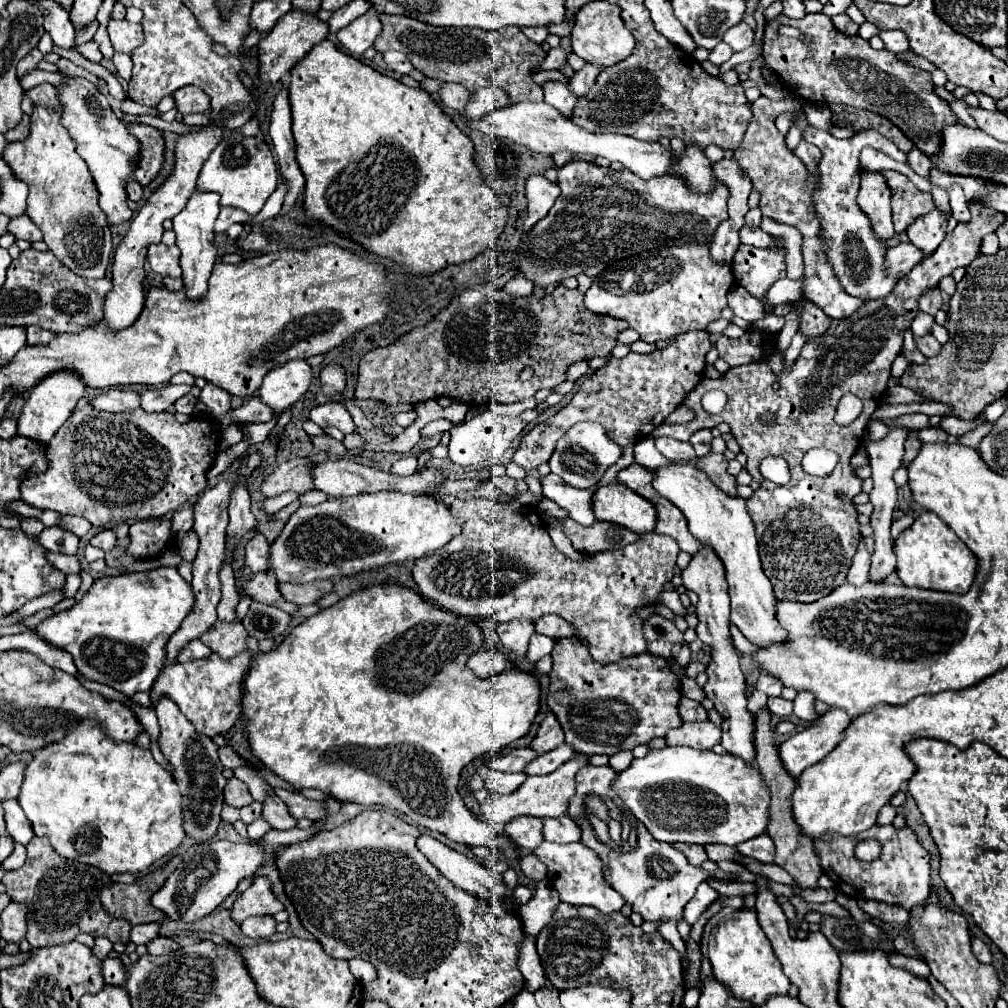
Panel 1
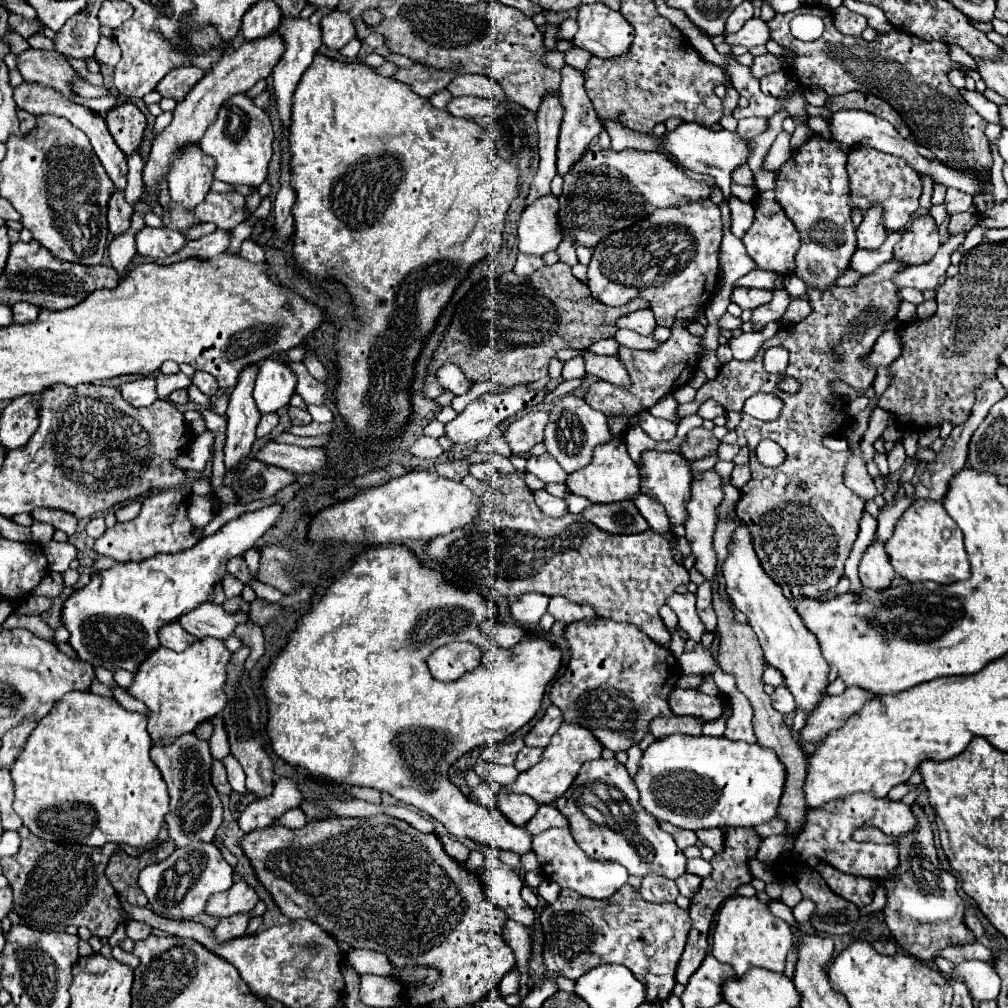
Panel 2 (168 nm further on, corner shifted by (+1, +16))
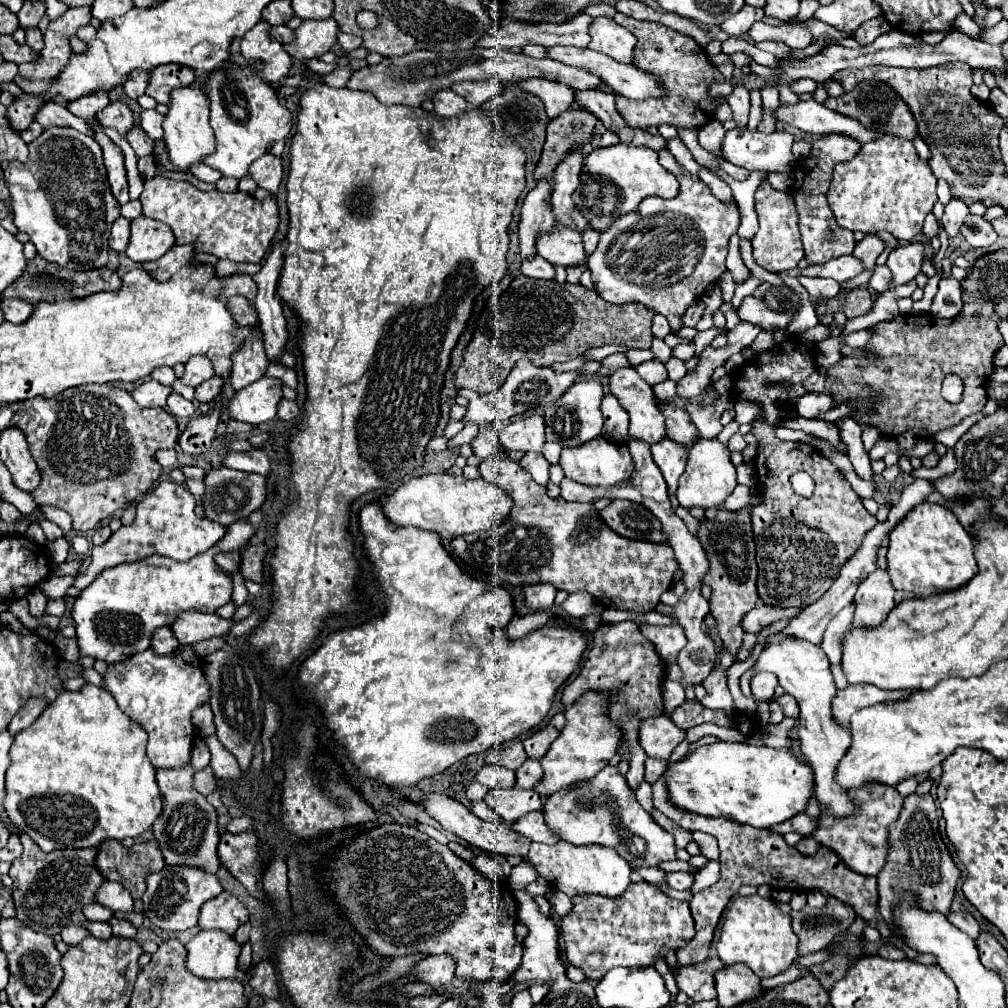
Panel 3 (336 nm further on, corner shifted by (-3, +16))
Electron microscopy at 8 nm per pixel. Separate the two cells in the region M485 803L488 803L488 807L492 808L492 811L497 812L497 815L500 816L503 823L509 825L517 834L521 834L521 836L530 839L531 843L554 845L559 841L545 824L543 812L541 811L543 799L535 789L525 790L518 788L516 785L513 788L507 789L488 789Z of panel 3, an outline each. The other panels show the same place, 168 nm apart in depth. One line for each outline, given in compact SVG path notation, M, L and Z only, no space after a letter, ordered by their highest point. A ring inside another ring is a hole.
M516 785L507 789L488 789L485 803L507 825L529 813L541 811L543 807L543 799L535 789L525 790Z
M535 811L522 816L522 818L513 822L512 825L509 825L509 827L517 834L530 839L531 843L554 845L559 841L545 824L542 811Z

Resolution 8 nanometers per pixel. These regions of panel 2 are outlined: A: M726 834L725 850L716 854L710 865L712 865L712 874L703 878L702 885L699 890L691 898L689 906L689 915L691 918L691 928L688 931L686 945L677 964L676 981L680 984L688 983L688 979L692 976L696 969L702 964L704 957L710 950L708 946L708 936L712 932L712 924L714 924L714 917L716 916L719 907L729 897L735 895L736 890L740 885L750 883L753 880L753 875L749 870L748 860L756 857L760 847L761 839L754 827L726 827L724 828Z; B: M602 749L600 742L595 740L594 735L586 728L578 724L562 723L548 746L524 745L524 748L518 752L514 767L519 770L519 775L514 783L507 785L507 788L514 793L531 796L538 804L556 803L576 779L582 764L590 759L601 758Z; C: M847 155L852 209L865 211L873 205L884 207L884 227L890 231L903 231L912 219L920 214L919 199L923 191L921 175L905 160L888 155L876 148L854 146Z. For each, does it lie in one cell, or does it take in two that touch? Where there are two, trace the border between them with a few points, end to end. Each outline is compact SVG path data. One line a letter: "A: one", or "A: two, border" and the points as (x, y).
A: one
B: two, border (545, 747), (539, 760), (519, 773)
C: one

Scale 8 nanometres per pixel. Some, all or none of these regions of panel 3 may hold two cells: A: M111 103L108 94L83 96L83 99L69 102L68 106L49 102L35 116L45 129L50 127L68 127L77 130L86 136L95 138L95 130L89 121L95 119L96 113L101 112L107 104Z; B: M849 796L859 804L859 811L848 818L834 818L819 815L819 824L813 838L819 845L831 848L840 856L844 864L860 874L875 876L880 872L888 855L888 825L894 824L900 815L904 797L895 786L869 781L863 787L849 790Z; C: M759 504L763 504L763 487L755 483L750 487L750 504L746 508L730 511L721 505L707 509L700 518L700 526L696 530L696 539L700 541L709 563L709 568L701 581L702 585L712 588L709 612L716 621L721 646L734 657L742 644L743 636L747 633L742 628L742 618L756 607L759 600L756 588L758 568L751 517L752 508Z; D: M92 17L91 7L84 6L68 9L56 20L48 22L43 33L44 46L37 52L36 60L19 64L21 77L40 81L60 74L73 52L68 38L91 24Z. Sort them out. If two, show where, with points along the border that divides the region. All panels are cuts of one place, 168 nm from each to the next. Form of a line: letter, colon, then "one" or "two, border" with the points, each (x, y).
A: two, border (65, 108), (73, 115), (88, 122)
B: one
C: one
D: one

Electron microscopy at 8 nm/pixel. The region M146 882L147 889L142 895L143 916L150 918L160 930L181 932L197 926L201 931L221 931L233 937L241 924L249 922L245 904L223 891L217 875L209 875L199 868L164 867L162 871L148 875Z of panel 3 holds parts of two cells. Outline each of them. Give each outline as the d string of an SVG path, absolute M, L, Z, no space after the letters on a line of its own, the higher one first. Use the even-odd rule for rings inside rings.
M180 866L177 868L164 867L162 871L148 875L147 889L142 895L143 916L150 918L156 928L168 932L187 931L197 926L200 910L204 903L219 896L223 892L217 875L209 875L199 868Z
M221 892L200 910L197 927L201 931L221 931L230 937L235 936L241 924L249 922L249 912L245 904L231 893Z

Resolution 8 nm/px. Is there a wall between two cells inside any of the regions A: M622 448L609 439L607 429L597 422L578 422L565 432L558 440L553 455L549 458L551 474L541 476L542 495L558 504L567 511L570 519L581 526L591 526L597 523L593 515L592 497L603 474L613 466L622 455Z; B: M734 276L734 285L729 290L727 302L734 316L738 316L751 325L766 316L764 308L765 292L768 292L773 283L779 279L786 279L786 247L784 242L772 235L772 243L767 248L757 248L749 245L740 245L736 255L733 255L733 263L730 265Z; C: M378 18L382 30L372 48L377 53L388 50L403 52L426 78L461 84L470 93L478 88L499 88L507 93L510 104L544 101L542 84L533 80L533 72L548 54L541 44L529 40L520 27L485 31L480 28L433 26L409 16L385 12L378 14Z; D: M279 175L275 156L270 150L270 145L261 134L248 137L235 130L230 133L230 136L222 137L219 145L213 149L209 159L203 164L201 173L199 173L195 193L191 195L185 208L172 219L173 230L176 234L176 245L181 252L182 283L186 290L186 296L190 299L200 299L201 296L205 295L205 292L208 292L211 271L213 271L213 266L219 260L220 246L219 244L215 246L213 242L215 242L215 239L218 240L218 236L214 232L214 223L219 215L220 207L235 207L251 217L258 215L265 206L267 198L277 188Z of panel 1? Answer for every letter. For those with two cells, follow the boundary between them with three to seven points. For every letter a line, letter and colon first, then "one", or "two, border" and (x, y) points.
A: two, border (552, 473), (556, 473), (573, 487), (586, 488), (594, 486)
B: two, border (734, 283), (738, 283), (762, 302)
C: one
D: two, border (196, 191), (214, 191), (219, 196), (220, 206)

